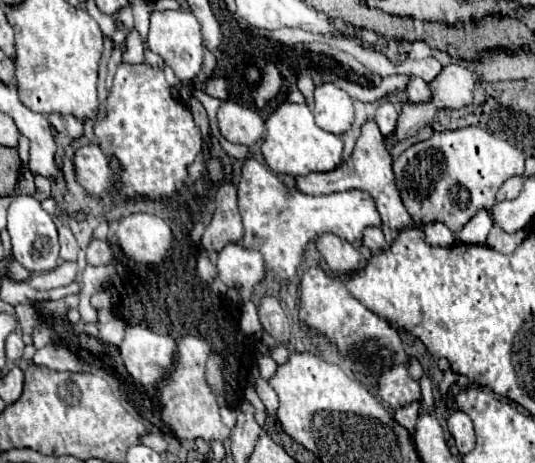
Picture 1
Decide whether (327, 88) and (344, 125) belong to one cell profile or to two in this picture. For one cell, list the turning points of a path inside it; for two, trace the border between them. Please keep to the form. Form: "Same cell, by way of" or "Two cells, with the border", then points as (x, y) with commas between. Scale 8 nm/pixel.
Same cell, by way of (337, 107)

